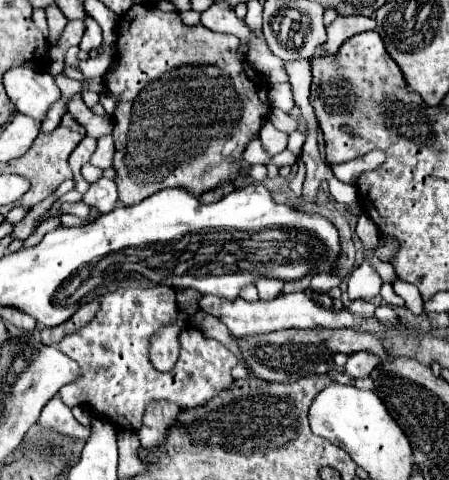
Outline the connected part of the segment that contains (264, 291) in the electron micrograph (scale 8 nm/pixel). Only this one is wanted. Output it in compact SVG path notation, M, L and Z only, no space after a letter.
M261 277L261 279L255 281L255 285L257 285L257 289L259 289L259 297L261 297L261 299L275 299L275 297L281 293L281 289L283 289L285 283L283 283L281 279Z

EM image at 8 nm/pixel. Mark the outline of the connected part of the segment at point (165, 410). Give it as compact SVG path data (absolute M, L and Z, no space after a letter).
M153 401L147 405L141 429L137 429L137 437L141 447L153 449L165 441L167 429L171 427L173 419L179 415L179 405L171 401Z

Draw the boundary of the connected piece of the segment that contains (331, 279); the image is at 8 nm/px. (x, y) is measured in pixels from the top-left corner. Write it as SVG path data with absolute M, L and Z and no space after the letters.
M319 273L319 275L313 275L311 279L311 289L333 289L333 287L339 287L341 285L341 277L333 275L333 273Z

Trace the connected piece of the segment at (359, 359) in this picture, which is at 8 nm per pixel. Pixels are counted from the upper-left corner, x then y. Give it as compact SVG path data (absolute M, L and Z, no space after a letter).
M363 351L363 353L355 353L349 357L347 365L345 365L345 373L359 379L359 377L367 377L377 365L381 363L381 359L375 355L371 355L369 351Z

